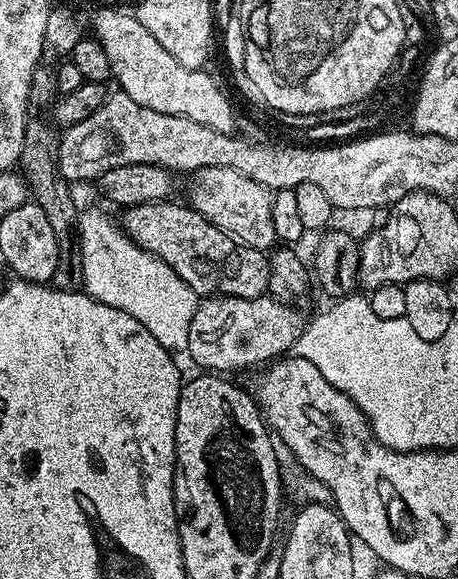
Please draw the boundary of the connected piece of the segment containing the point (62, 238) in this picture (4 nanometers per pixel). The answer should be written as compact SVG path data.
M37 114L27 116L20 169L22 168L23 174L26 175L27 182L34 184L33 199L40 206L40 210L48 214L48 222L52 222L52 231L56 233L58 261L52 281L53 287L78 290L82 288L84 278L82 250L76 239L80 207L78 208L73 194L70 193L71 185L62 179L58 171L58 151L62 145L59 129L47 117L46 120Z

